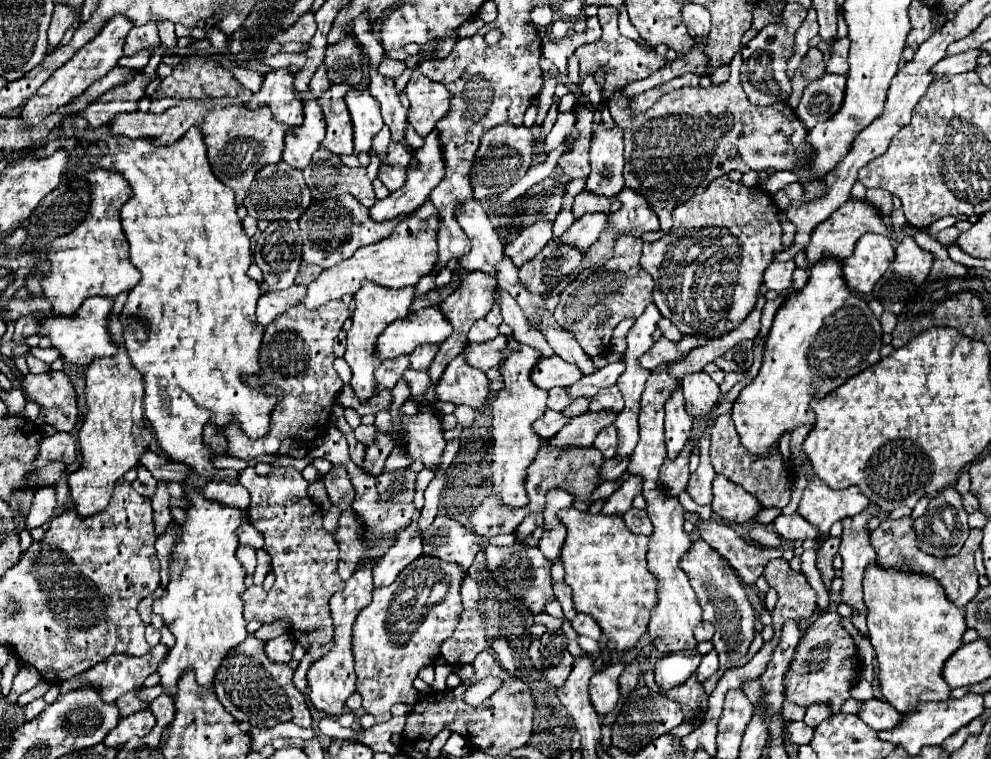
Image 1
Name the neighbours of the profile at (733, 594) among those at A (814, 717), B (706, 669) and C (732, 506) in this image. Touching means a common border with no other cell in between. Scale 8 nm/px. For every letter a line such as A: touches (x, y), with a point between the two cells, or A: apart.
A: apart
B: touches (718, 656)
C: apart

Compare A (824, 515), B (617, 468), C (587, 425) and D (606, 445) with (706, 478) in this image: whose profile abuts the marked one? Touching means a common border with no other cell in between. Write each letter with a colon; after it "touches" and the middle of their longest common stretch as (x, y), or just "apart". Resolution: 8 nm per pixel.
A: apart
B: apart
C: apart
D: apart

